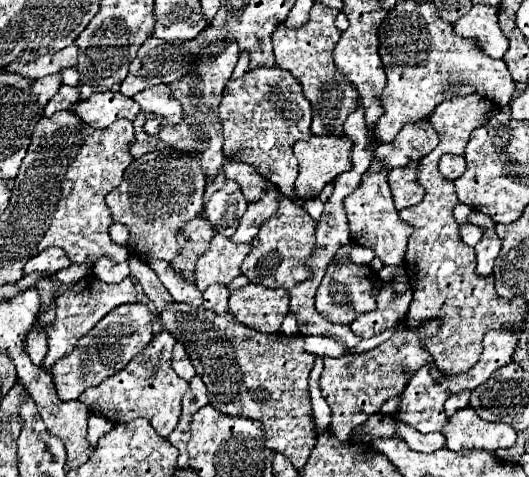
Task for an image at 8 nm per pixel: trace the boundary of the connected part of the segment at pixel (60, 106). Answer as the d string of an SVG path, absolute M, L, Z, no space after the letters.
M61 86L59 92L47 102L43 116L53 116L57 110L69 110L79 100L79 92L69 86Z

